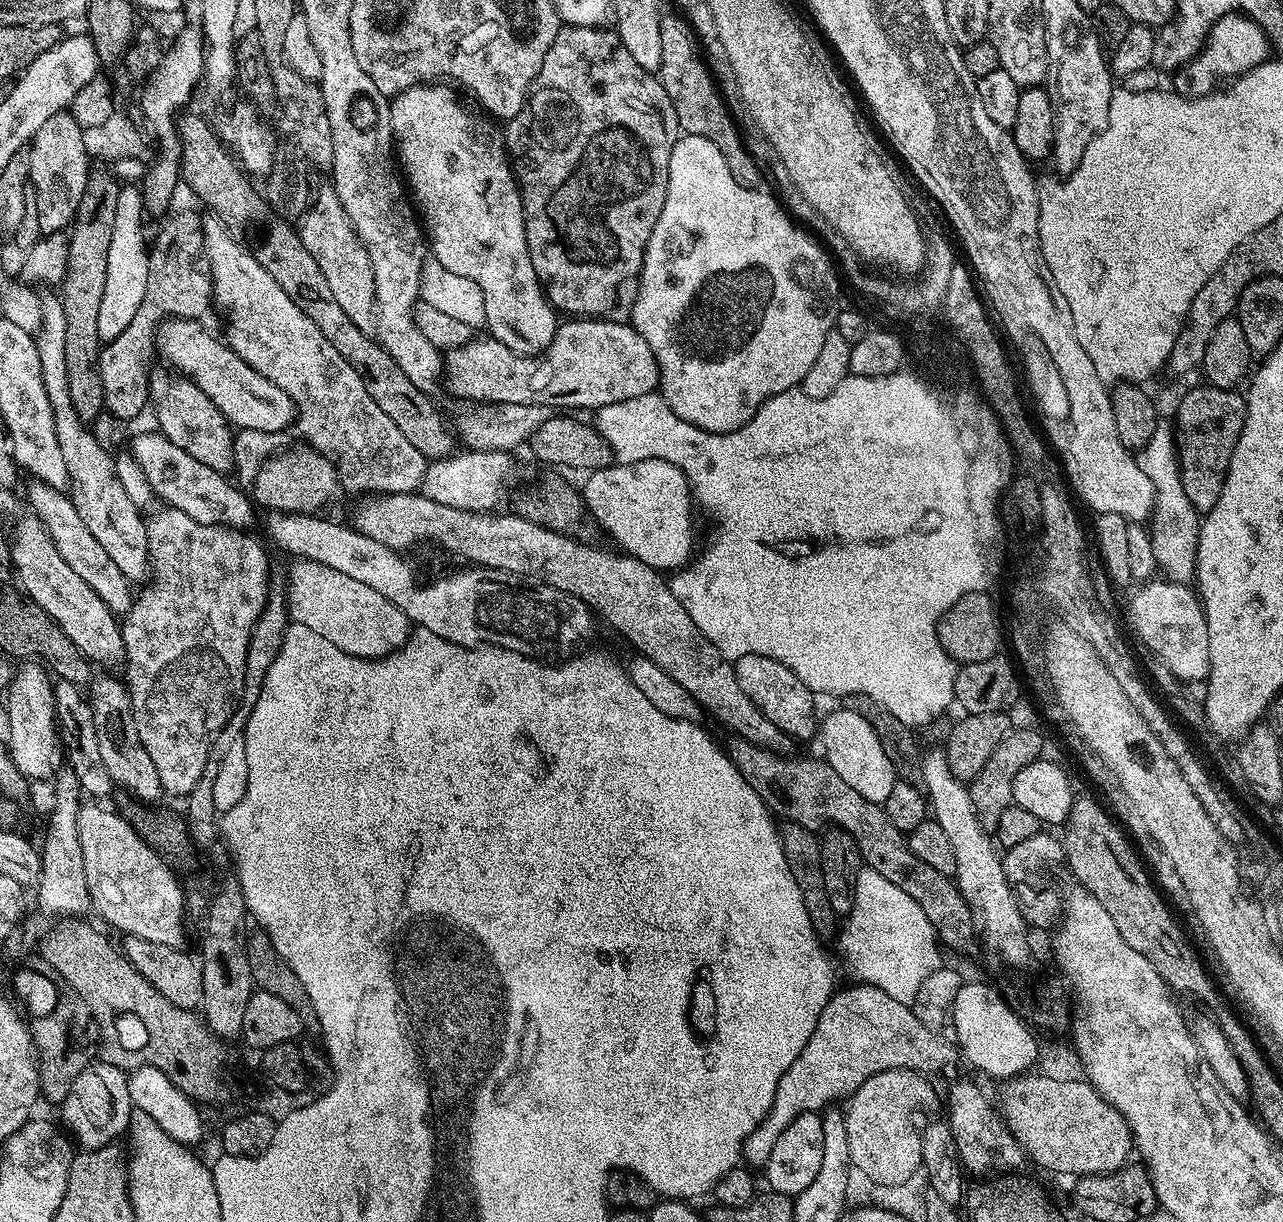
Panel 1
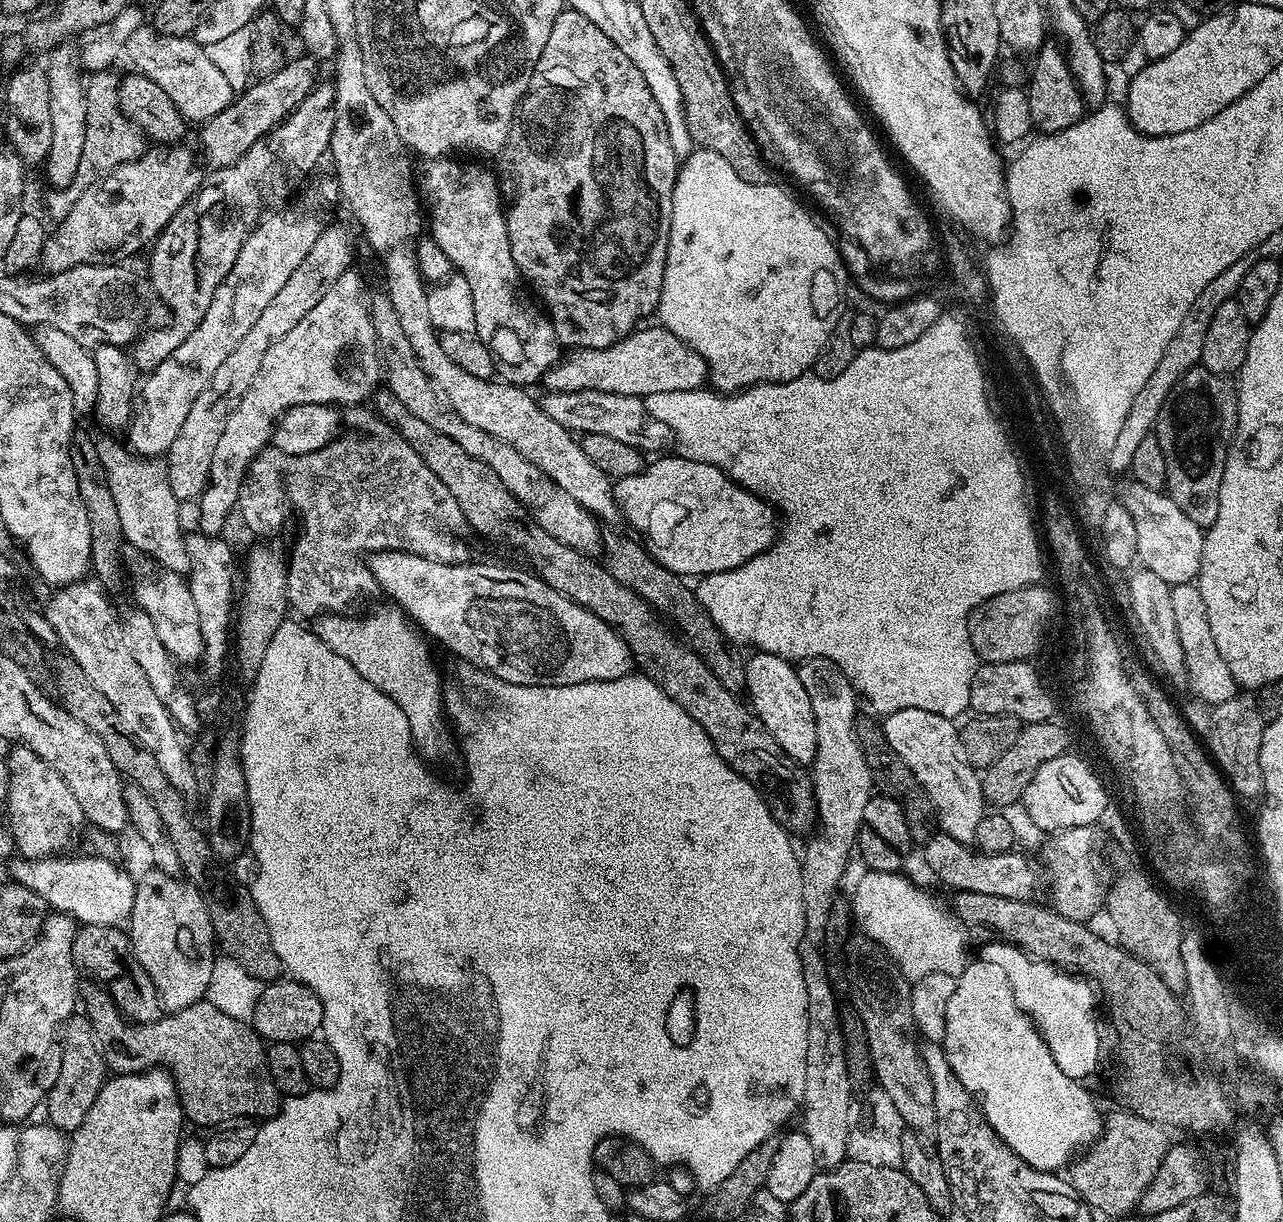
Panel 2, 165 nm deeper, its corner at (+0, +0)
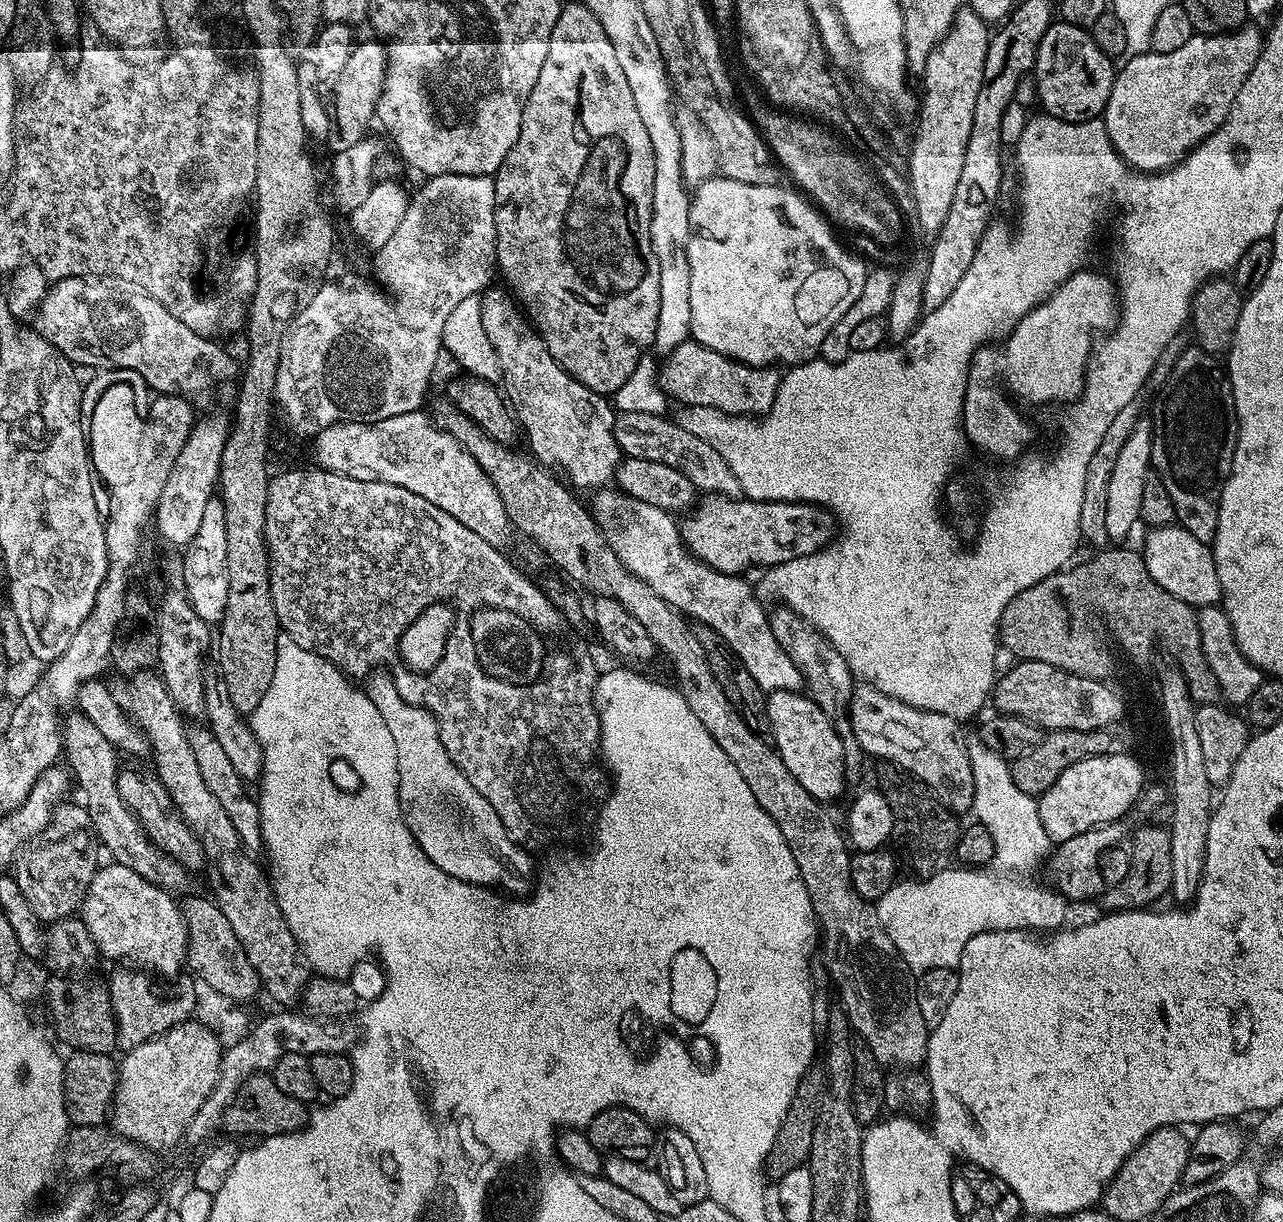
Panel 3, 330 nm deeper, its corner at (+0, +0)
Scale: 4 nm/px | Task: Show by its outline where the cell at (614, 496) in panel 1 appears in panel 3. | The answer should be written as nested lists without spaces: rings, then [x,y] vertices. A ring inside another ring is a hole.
[[[715,494],[705,495],[703,499],[683,517],[680,537],[692,555],[719,572],[744,574],[747,568],[767,570],[775,564],[809,556],[832,543],[838,531],[836,517],[818,504],[736,499]]]

